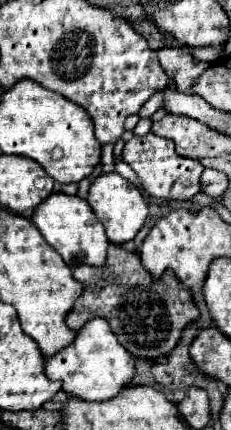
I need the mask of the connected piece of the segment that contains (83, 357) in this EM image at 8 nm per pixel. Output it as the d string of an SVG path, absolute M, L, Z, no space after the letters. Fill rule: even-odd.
M103 317L89 319L77 333L71 345L59 353L45 357L45 375L59 379L67 395L77 395L85 401L105 401L119 393L121 387L129 385L135 373L133 357L115 339L109 323Z

